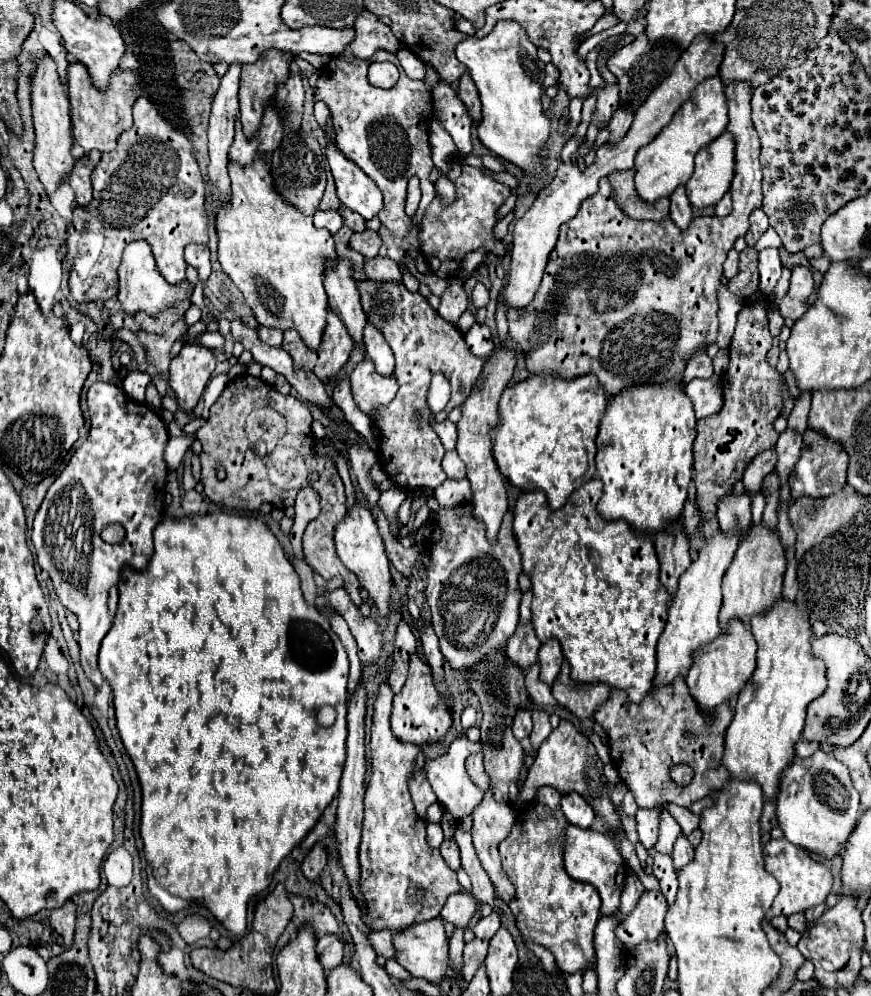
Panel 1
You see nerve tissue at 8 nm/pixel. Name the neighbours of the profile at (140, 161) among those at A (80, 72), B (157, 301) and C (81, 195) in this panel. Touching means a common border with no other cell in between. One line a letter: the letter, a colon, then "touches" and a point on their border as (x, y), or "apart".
A: touches (125, 130)
B: touches (154, 262)
C: touches (91, 183)

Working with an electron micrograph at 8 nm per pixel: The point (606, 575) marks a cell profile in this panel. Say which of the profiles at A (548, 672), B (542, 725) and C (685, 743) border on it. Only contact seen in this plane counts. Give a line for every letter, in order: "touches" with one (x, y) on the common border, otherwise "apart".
A: touches (559, 645)
B: apart
C: touches (628, 695)

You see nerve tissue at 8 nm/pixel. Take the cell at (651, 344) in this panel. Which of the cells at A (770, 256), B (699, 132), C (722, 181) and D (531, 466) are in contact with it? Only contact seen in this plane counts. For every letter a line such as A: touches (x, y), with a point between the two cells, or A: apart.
A: apart
B: touches (727, 108)
C: touches (734, 158)
D: touches (575, 378)

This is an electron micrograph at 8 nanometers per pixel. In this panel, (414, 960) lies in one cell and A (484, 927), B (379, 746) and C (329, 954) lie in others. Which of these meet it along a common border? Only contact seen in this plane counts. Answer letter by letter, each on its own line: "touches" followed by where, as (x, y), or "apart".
A: apart
B: touches (414, 923)
C: apart

